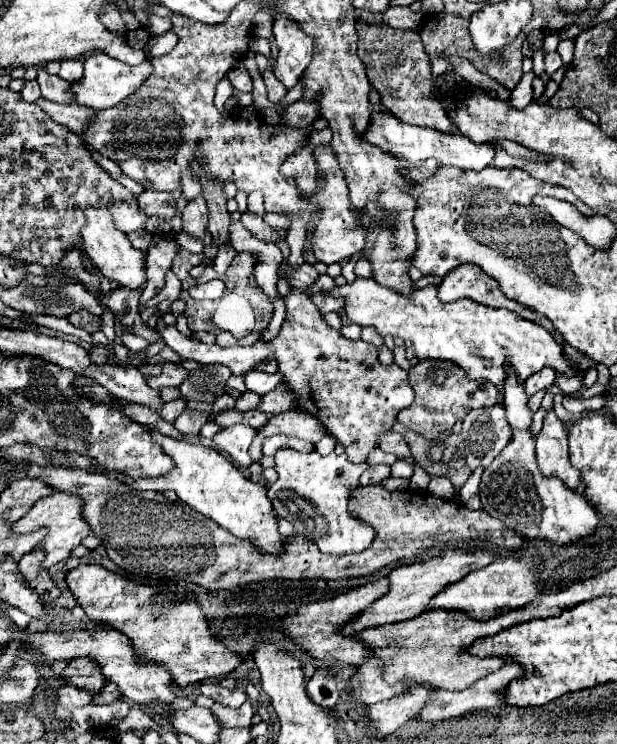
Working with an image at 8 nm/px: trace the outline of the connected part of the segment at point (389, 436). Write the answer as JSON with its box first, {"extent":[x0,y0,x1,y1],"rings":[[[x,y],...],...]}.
{"extent":[378,430,412,464],"rings":[[[392,430],[386,432],[386,434],[380,438],[378,448],[384,450],[384,452],[392,452],[392,454],[396,454],[398,458],[402,458],[402,460],[406,460],[406,462],[412,464],[412,454],[410,454],[410,448],[408,448],[406,440],[402,438],[402,434],[396,434],[396,432],[392,432]]]}

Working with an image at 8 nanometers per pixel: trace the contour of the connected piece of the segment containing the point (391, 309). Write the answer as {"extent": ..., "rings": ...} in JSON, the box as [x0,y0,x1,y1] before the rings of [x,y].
{"extent":[328,278,576,402],"rings":[[[358,278],[352,284],[344,284],[342,288],[336,286],[328,294],[346,298],[344,312],[352,322],[360,326],[374,326],[382,336],[392,334],[394,338],[400,336],[402,340],[412,340],[420,360],[448,360],[462,368],[468,378],[484,378],[492,382],[500,390],[498,402],[502,402],[504,382],[508,376],[506,364],[514,368],[520,382],[546,366],[566,376],[576,374],[576,368],[572,368],[564,358],[562,348],[542,326],[528,322],[514,312],[486,308],[472,300],[456,300],[448,304],[440,302],[436,296],[436,286],[416,290],[412,298],[406,298],[390,288],[380,286],[372,278]]]}

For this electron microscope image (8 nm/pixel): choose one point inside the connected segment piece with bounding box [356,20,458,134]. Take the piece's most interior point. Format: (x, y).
(395, 61)

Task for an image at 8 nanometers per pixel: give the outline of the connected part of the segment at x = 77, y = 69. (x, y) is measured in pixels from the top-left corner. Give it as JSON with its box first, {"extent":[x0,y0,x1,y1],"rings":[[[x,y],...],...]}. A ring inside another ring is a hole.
{"extent":[58,60,82,82],"rings":[[[64,60],[58,76],[64,78],[66,82],[78,82],[82,78],[82,62],[80,60]]]}

